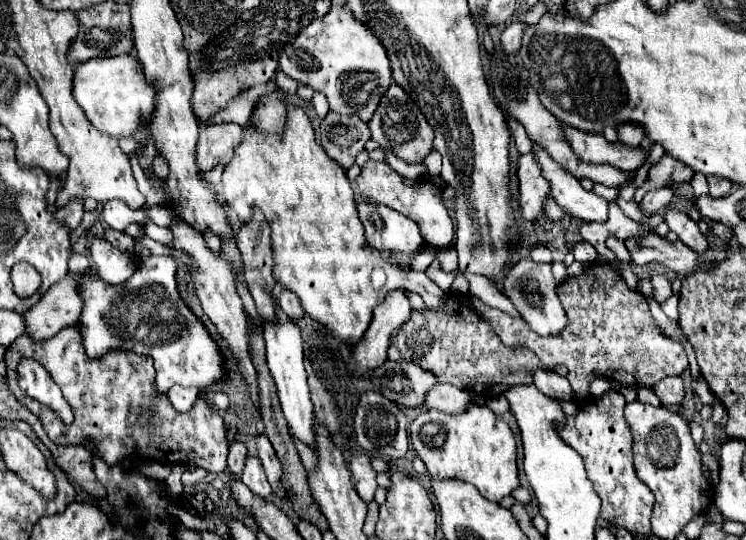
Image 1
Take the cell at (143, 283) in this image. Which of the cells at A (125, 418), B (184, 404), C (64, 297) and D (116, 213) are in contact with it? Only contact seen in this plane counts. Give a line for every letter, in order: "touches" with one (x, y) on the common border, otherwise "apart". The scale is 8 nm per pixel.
A: touches (122, 350)
B: touches (182, 385)
C: touches (80, 298)
D: apart

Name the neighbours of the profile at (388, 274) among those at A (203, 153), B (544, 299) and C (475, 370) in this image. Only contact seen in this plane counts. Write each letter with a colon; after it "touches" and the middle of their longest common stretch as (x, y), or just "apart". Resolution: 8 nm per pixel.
A: touches (235, 146)
B: apart
C: touches (441, 306)

